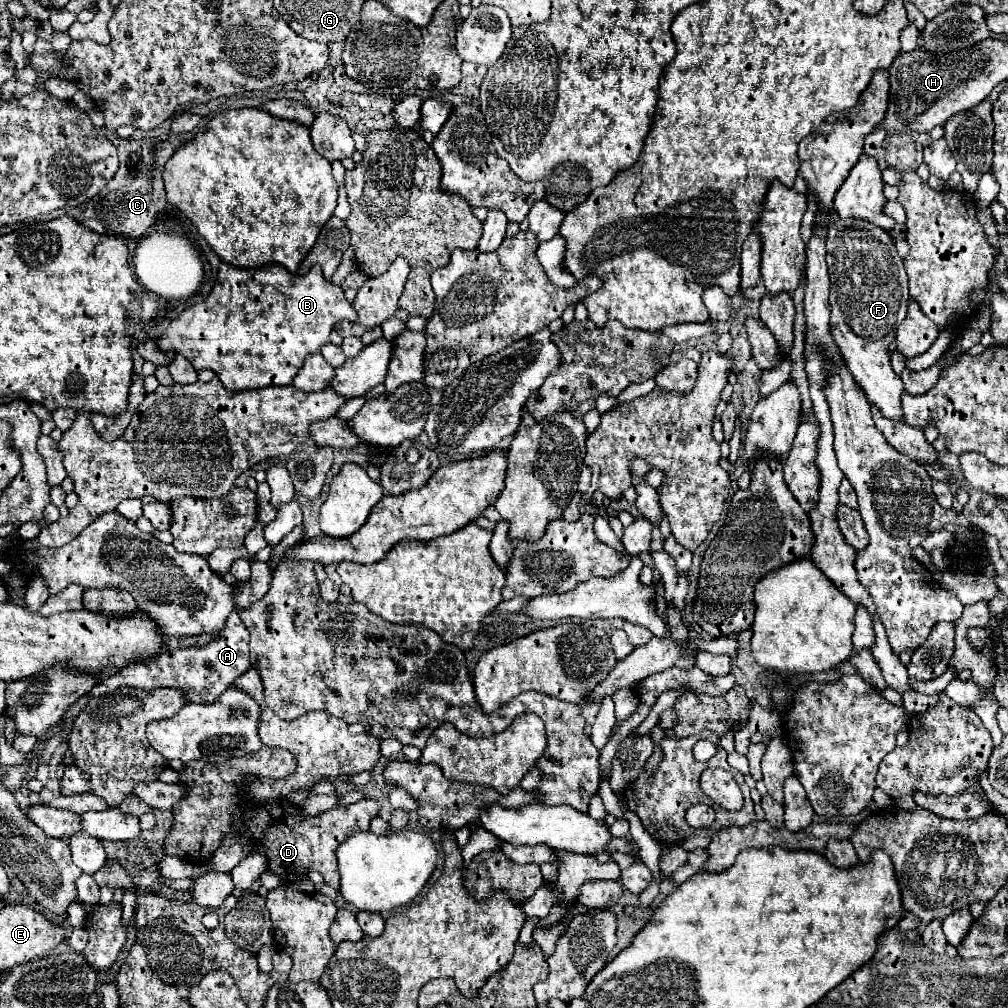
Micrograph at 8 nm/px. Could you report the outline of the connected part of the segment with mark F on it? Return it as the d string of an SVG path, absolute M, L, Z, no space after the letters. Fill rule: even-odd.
M840 218L836 224L832 224L832 228L828 228L826 262L828 262L828 274L832 280L830 332L834 336L834 342L838 344L854 380L864 388L868 400L874 402L886 418L900 420L902 418L900 394L904 392L904 384L902 384L900 376L890 366L888 348L890 348L890 342L896 338L896 328L906 318L906 308L908 308L908 278L906 278L904 260L900 258L896 244L888 230L884 230L872 222Z

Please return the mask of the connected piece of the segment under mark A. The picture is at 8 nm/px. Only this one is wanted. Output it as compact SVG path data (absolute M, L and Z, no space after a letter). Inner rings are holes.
M234 610L228 620L226 620L226 626L224 630L206 646L202 648L180 648L180 650L166 650L164 654L160 654L158 658L154 660L148 660L148 662L138 662L138 664L132 664L112 676L108 676L106 680L98 682L90 694L86 694L82 700L78 700L66 714L64 714L64 738L70 736L70 730L72 730L72 720L82 712L82 708L86 706L88 698L90 696L100 696L100 694L108 694L120 686L136 686L136 688L142 688L142 690L150 690L150 688L162 688L162 686L168 686L168 688L178 688L184 692L186 700L188 702L198 702L198 704L208 704L208 702L216 702L218 696L222 692L226 692L232 682L242 676L248 668L250 668L250 660L248 660L248 642L250 642L250 636L248 636L248 630L244 628L240 616L238 616L238 610Z

